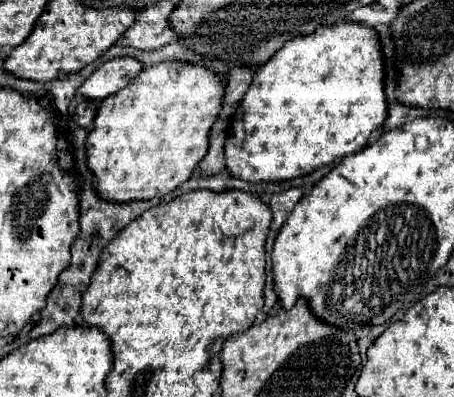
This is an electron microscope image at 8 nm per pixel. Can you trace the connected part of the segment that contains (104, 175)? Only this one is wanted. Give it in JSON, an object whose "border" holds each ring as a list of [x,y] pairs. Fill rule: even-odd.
{"border":[[[166,61],[152,67],[144,67],[136,79],[132,79],[116,95],[106,97],[94,117],[94,129],[86,139],[86,165],[94,175],[94,189],[104,201],[128,203],[150,201],[162,197],[186,179],[190,179],[198,161],[208,151],[208,133],[222,109],[224,79],[214,75],[202,65],[188,65]]]}

